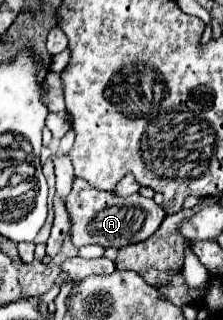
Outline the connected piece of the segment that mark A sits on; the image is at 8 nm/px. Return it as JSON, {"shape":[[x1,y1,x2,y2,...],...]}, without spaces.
{"shape":[[75,178,73,190,67,200,67,214,71,218,71,242,81,248,87,244,99,244,103,248,123,248,129,244,137,244,149,238,165,218,165,210,157,206,151,198,143,198,141,194,131,194,127,198,115,196,113,192,97,190,81,178]]}

